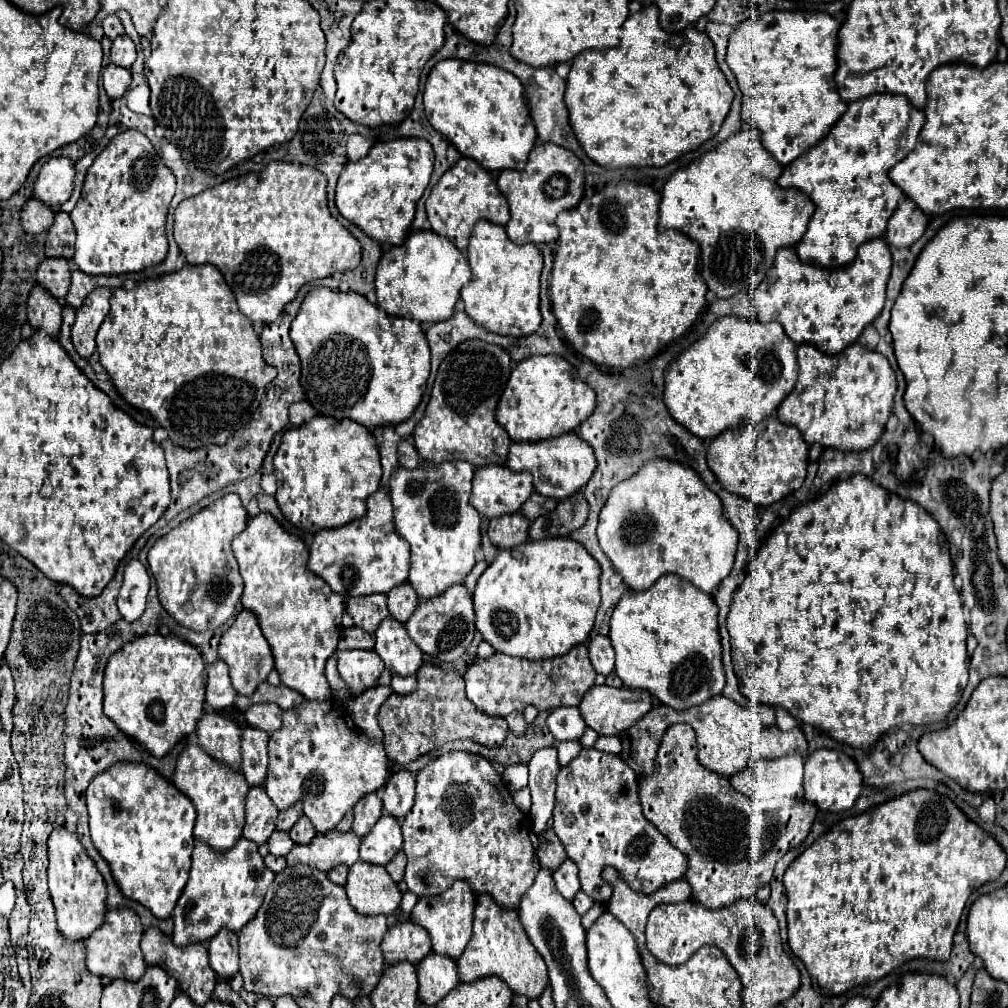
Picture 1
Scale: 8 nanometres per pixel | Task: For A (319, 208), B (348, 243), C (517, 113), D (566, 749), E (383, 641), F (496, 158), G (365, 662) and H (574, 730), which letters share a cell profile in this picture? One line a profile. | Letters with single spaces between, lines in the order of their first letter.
A B
C F
D
E
G
H

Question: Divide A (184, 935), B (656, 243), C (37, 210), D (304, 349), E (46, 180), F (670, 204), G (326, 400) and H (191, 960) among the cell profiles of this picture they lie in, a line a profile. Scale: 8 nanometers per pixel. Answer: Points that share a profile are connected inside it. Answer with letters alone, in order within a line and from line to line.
A
B
C
D G
E
F
H

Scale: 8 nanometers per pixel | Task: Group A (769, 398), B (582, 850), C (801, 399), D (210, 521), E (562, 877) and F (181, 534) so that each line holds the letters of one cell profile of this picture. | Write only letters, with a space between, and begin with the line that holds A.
A
B
C
D F
E

